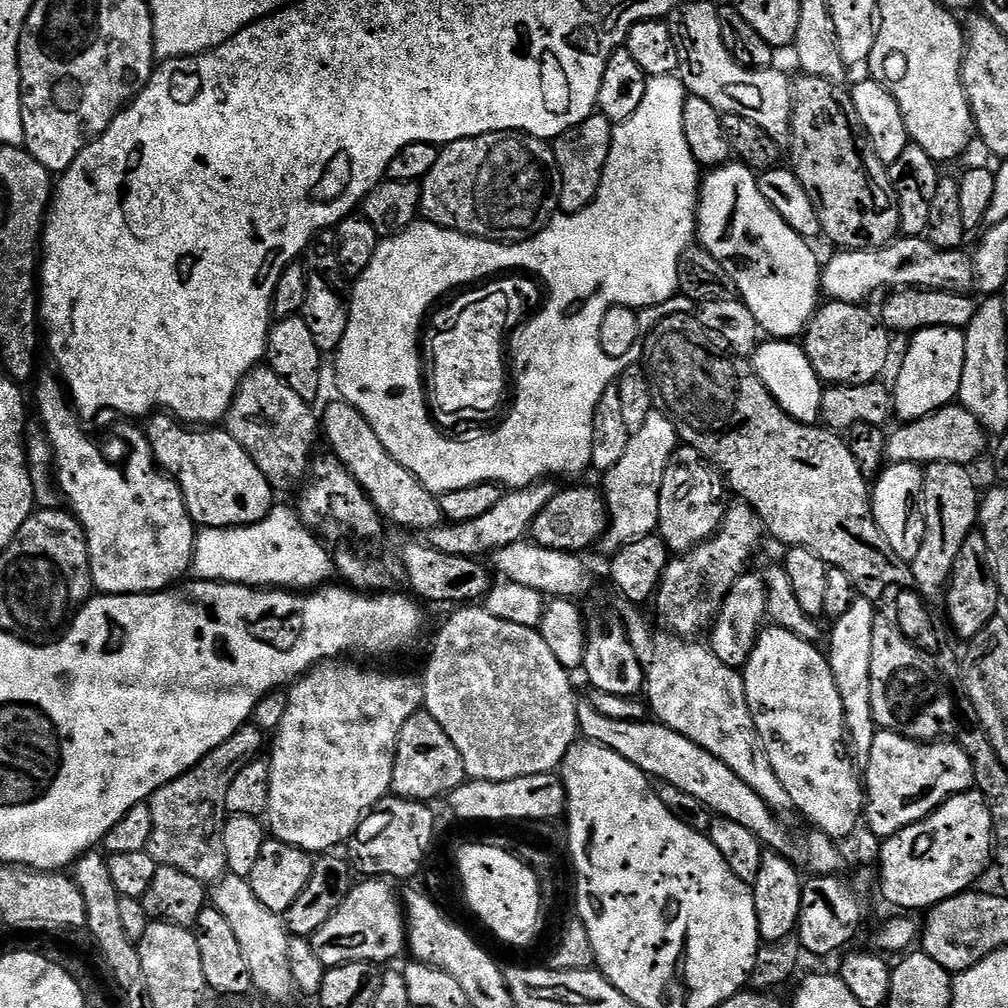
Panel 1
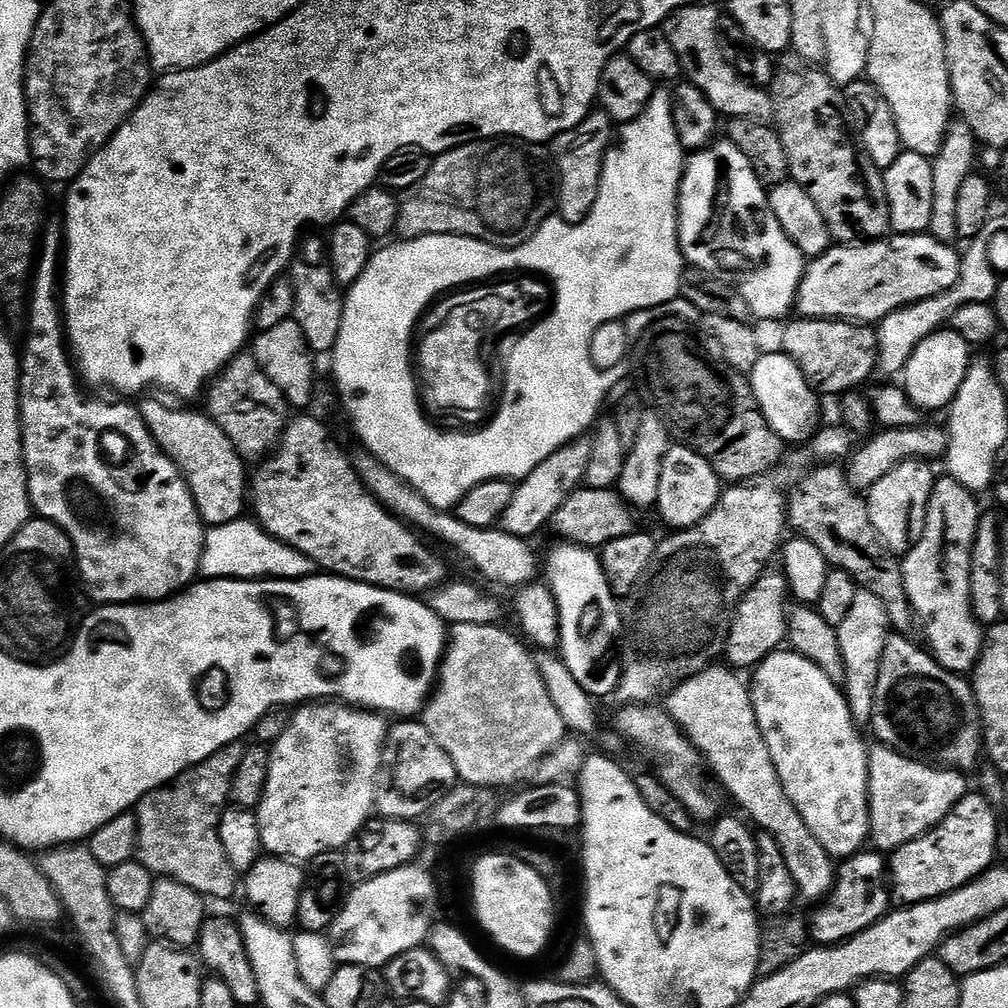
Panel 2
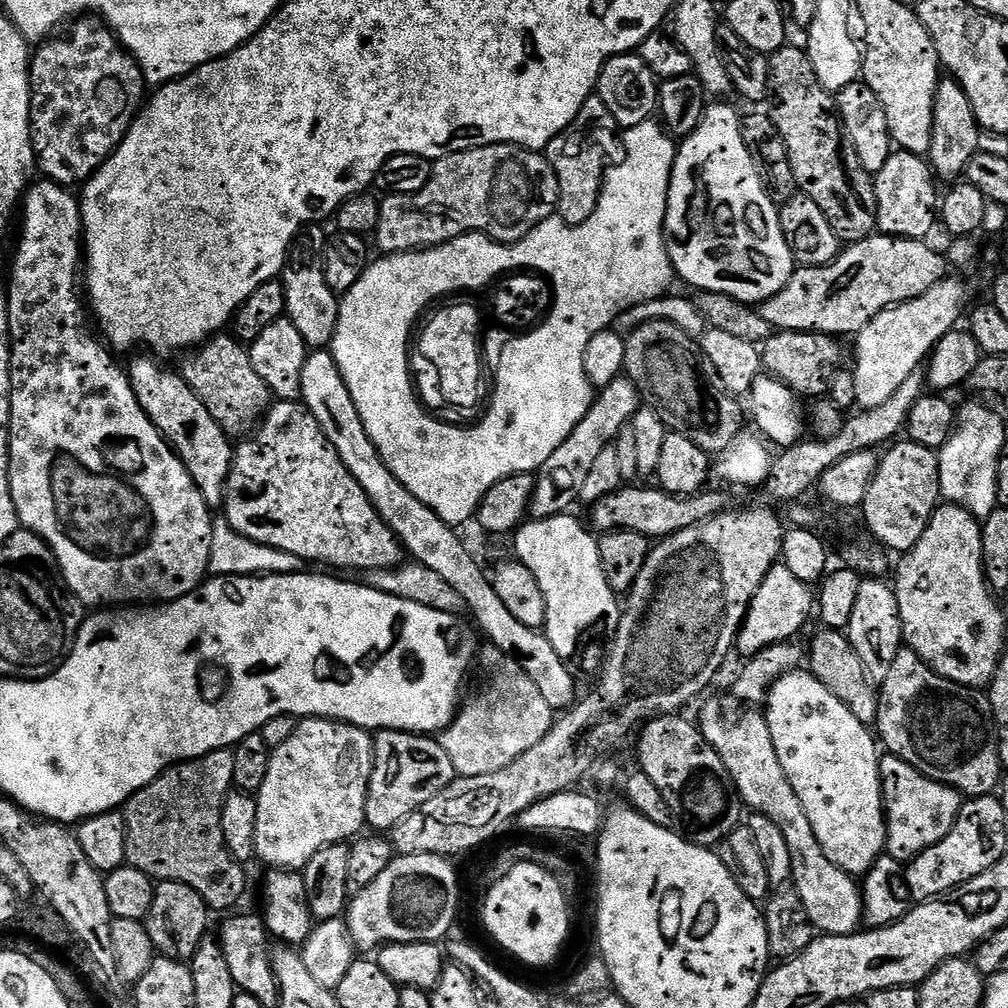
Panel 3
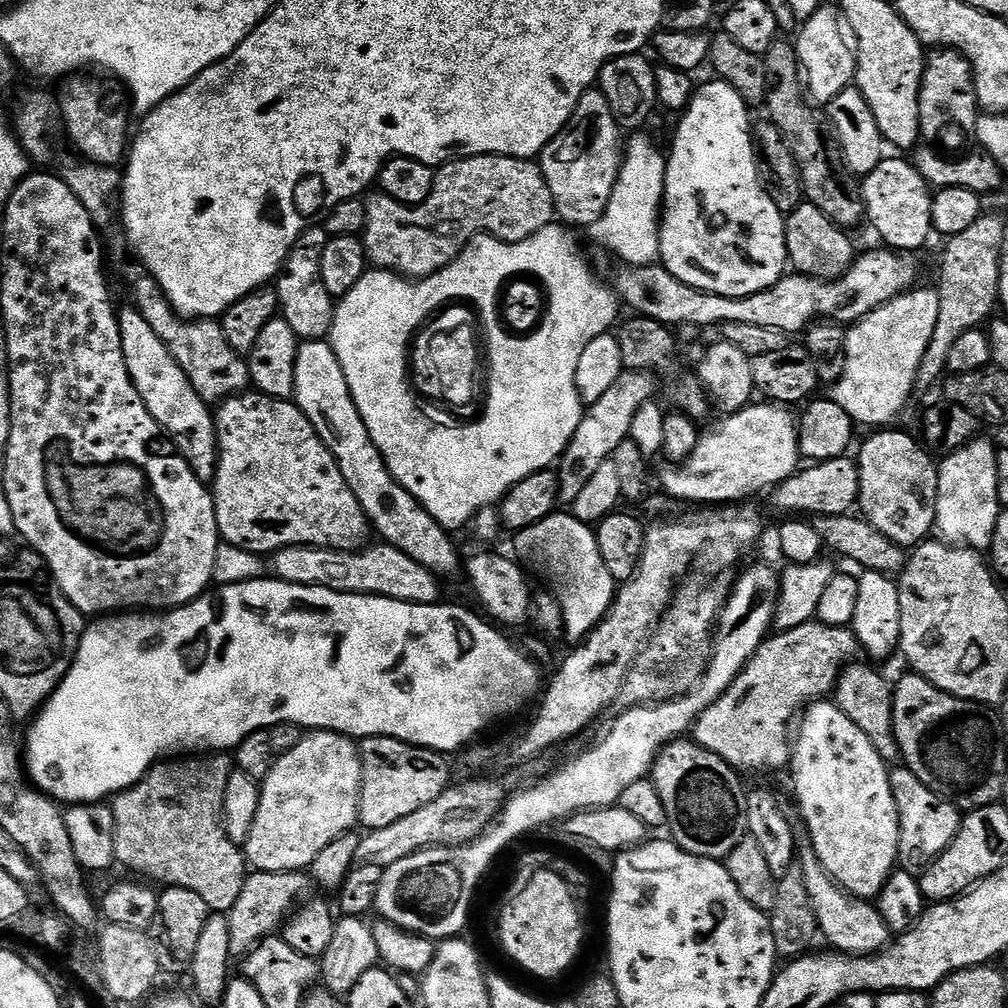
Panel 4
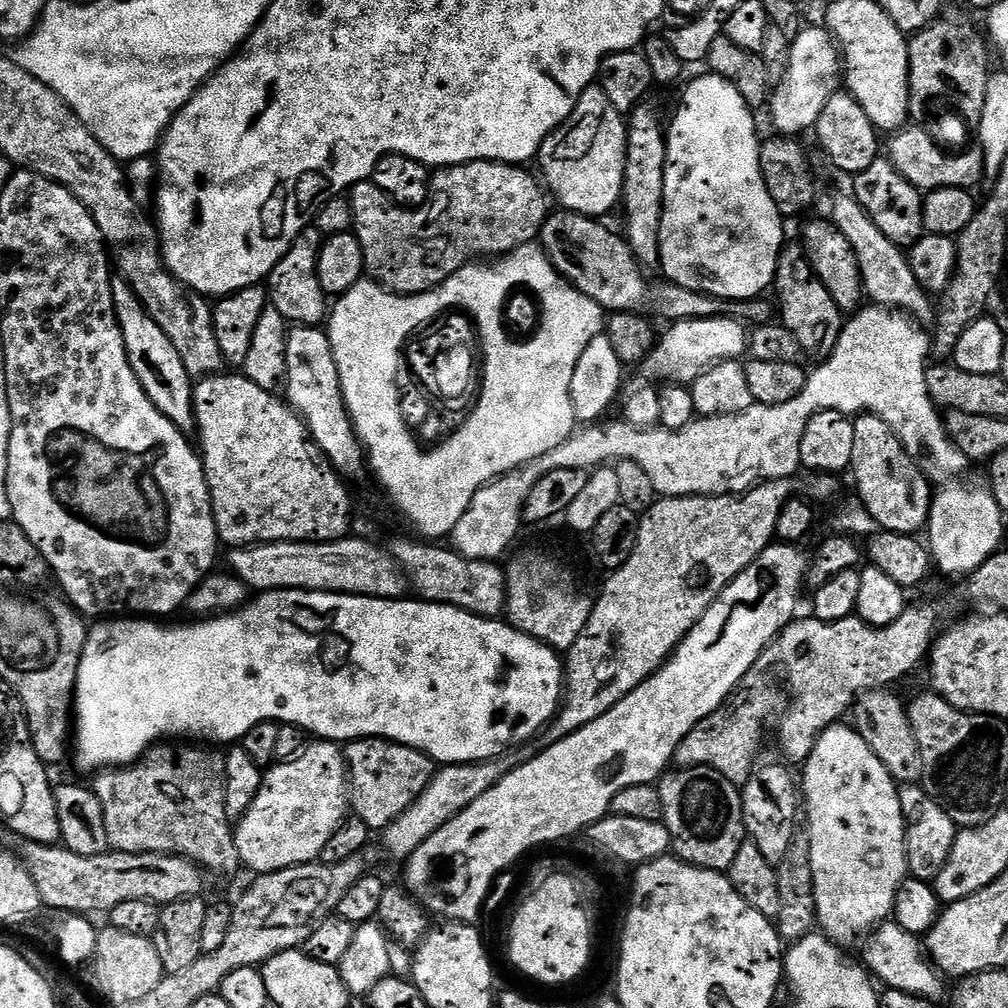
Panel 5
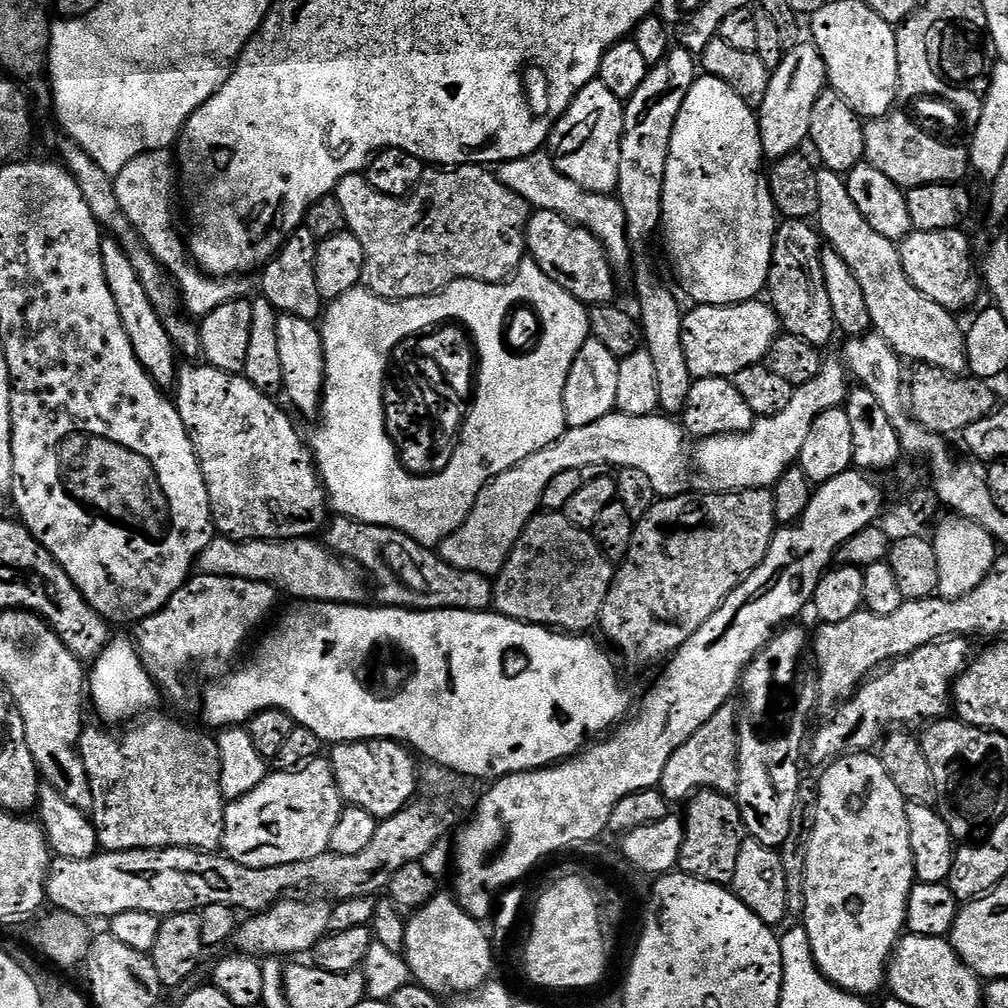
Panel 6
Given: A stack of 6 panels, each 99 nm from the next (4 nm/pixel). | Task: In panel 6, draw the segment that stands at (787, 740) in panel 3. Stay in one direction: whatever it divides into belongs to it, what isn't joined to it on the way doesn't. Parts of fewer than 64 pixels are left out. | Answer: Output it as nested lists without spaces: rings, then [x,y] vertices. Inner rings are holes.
[[[871,751],[850,752],[831,761],[823,769],[820,776],[820,788],[815,789],[816,794],[816,821],[814,830],[810,834],[810,850],[806,854],[806,870],[804,871],[804,911],[802,913],[802,926],[810,938],[810,950],[814,954],[814,962],[818,970],[831,984],[856,996],[872,998],[879,988],[883,989],[888,975],[888,962],[892,959],[892,951],[906,928],[908,918],[908,895],[912,885],[917,883],[914,870],[914,858],[910,850],[910,826],[906,826],[906,810],[908,804],[904,795],[894,786],[890,774],[886,774],[886,766],[882,766],[879,755]]]

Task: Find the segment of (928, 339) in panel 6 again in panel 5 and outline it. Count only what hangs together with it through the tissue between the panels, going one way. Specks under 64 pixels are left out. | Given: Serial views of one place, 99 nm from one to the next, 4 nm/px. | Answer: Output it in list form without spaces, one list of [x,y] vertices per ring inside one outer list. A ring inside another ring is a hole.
[[[851,194],[836,196],[832,200],[832,213],[830,219],[837,230],[846,234],[846,242],[854,250],[860,267],[860,278],[864,281],[864,290],[873,305],[899,310],[917,321],[931,321],[934,316],[934,304],[929,293],[925,292],[914,278],[908,265],[907,255],[902,251],[901,245],[890,242],[882,230],[874,226],[874,222],[862,210],[862,206]]]

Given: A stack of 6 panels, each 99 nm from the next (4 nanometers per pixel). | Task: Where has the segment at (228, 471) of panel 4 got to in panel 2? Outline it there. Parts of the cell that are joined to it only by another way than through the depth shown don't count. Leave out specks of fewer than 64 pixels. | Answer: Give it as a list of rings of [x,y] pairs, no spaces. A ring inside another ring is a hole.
[[[296,414],[288,421],[288,427],[284,429],[284,435],[280,437],[279,444],[276,445],[274,451],[267,458],[259,461],[260,469],[250,476],[250,508],[254,513],[254,519],[261,528],[265,528],[272,536],[277,536],[282,543],[290,545],[294,550],[298,550],[302,554],[306,554],[312,559],[313,565],[320,564],[325,573],[333,576],[345,576],[347,580],[360,580],[364,584],[373,584],[375,588],[388,588],[392,592],[402,592],[405,594],[425,594],[431,593],[433,590],[440,587],[449,579],[448,568],[440,561],[440,556],[436,552],[431,552],[422,541],[421,537],[404,521],[396,519],[387,508],[383,508],[372,493],[368,491],[367,486],[360,481],[360,476],[356,473],[353,461],[348,460],[346,453],[340,449],[338,441],[332,437],[332,432],[319,420],[316,416],[308,416],[312,414]]]

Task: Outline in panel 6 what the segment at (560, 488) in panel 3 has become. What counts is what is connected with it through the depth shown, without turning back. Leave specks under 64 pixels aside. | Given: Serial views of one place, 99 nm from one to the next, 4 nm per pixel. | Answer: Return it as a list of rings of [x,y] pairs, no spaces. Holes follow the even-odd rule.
[[[760,298],[747,300],[741,304],[696,304],[693,309],[693,312],[683,313],[684,321],[682,322],[682,346],[686,350],[693,380],[711,376],[731,378],[738,374],[738,370],[746,370],[746,366],[761,363],[767,357],[772,343],[782,332],[780,320],[776,317],[771,303]]]

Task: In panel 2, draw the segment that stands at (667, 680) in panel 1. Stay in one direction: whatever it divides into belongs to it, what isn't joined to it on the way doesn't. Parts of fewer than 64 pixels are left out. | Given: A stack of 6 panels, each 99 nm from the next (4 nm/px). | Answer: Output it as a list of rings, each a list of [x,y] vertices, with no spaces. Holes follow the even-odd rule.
[[[720,667],[706,668],[675,685],[666,697],[668,713],[691,738],[721,789],[740,803],[739,811],[759,831],[768,832],[774,842],[778,842],[782,858],[786,858],[786,866],[794,877],[797,893],[803,899],[805,896],[808,900],[816,900],[812,902],[823,901],[836,882],[838,868],[834,857],[818,838],[814,838],[810,826],[806,826],[802,814],[798,814],[798,806],[790,802],[774,770],[770,750],[756,721],[749,685],[745,681],[743,684],[731,667]]]

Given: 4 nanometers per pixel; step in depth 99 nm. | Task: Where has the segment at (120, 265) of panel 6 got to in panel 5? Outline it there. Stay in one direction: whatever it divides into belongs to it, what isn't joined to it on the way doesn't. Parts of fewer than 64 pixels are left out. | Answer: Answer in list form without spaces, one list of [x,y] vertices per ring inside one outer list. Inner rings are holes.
[[[123,278],[113,279],[112,297],[116,307],[116,320],[120,323],[122,338],[126,346],[126,354],[142,390],[146,390],[146,398],[162,410],[174,426],[185,434],[196,432],[196,411],[192,405],[193,377],[189,376],[186,366],[182,366],[182,358],[178,358],[178,350],[174,350],[174,342],[166,338],[162,326],[150,318],[150,314],[142,306],[142,302],[134,294],[134,290]]]

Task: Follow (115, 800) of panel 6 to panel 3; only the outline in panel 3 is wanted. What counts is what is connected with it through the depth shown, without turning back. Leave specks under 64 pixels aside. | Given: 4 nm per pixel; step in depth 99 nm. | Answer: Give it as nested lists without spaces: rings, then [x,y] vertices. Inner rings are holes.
[[[219,748],[197,760],[185,760],[183,764],[174,764],[150,786],[138,790],[123,805],[126,822],[126,864],[127,867],[142,870],[142,874],[151,876],[153,881],[173,880],[182,882],[198,894],[208,904],[213,913],[227,913],[244,896],[244,887],[248,880],[244,877],[245,865],[235,860],[222,838],[222,806],[234,785],[234,754],[232,748]]]

